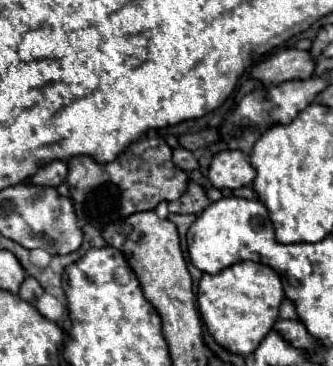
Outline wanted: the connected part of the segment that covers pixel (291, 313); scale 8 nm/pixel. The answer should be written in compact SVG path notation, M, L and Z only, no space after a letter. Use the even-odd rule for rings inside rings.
M285 300L285 302L281 304L279 318L283 318L283 320L299 320L299 316L297 316L297 306L295 306L293 300Z

